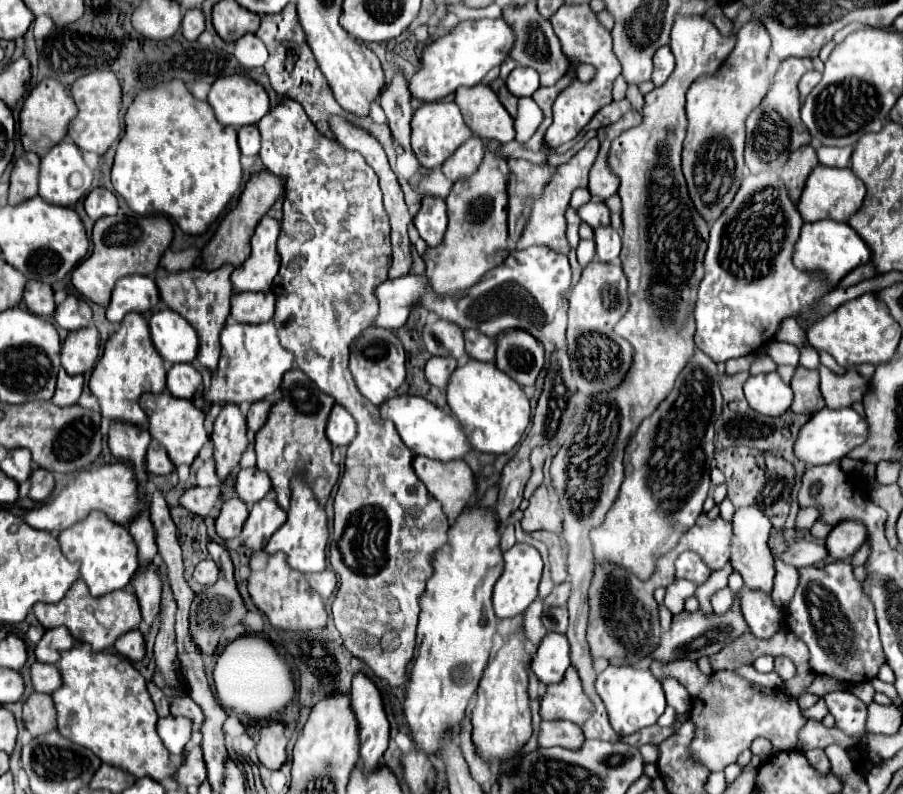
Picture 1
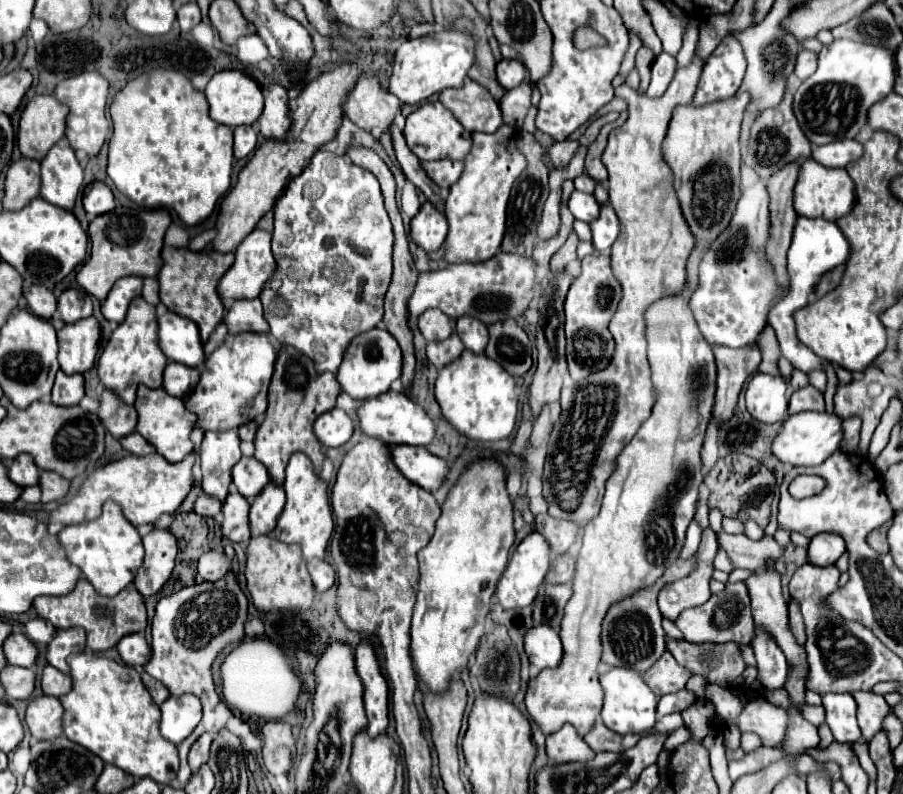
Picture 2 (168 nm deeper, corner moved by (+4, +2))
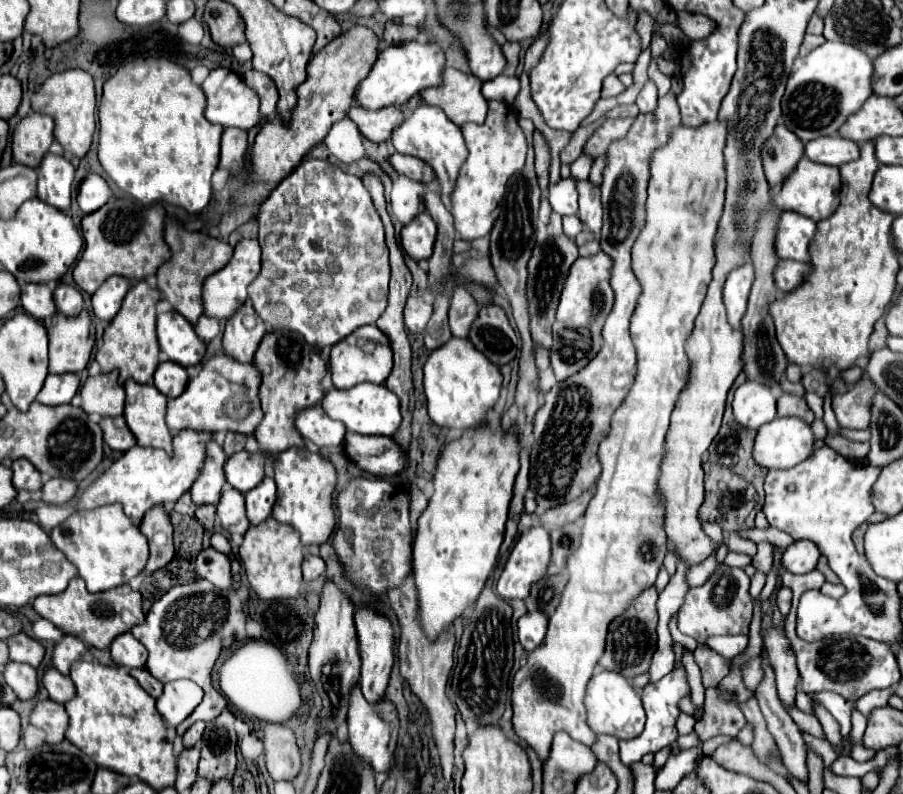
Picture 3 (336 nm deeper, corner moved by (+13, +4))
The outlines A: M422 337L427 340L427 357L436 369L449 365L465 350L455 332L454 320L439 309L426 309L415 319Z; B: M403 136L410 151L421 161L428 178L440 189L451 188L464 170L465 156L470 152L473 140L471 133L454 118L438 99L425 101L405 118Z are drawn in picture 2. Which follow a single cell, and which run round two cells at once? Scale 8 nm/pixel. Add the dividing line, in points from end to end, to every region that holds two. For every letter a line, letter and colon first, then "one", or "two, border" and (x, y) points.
A: two, border (454, 330), (444, 339), (427, 343)
B: two, border (421, 161), (445, 158), (463, 161)

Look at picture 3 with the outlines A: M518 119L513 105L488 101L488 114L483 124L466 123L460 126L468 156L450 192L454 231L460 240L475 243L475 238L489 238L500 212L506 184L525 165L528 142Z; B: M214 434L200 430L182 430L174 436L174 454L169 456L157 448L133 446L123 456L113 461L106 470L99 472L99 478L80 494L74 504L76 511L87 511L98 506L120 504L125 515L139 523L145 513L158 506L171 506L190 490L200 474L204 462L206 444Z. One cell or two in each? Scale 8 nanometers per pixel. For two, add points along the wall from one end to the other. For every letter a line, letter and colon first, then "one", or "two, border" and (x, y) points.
A: one
B: one

